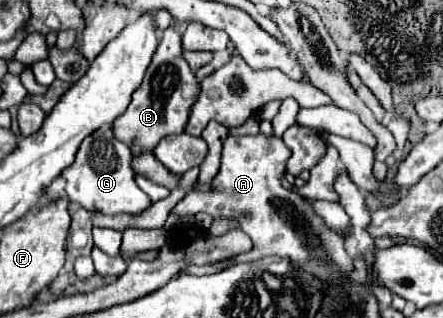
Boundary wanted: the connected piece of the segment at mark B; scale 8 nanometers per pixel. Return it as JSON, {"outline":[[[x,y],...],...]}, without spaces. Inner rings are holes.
{"outline":[[[167,27],[157,45],[151,65],[147,67],[145,79],[135,89],[127,111],[113,121],[113,135],[121,139],[127,147],[131,147],[131,153],[137,157],[143,153],[151,153],[163,137],[179,135],[185,131],[189,109],[195,103],[197,95],[199,81],[183,59],[181,35],[173,27]]]}

